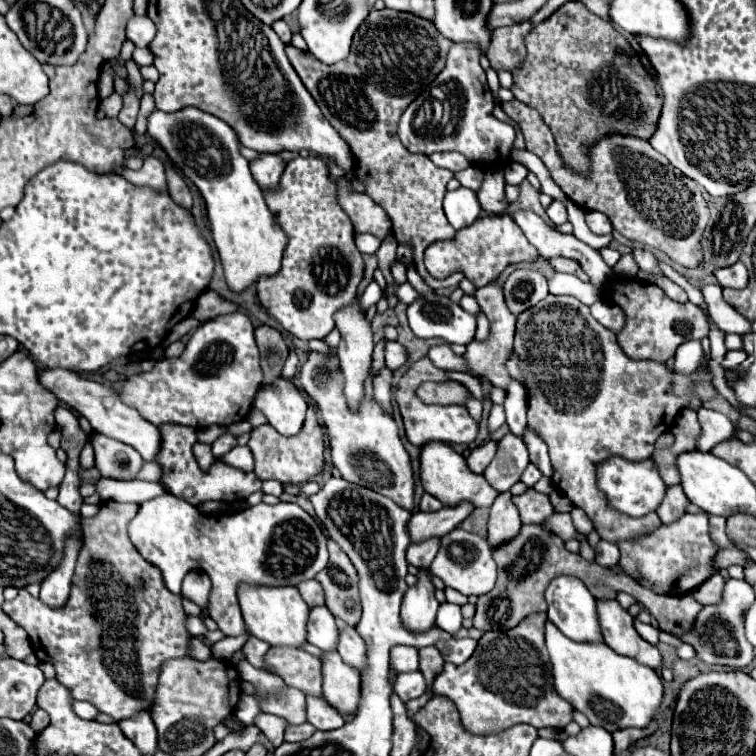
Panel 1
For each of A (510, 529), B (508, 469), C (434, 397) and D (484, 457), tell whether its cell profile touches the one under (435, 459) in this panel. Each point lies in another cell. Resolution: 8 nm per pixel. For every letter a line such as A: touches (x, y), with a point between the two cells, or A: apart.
A: touches (494, 501)
B: touches (489, 484)
C: apart
D: touches (470, 469)

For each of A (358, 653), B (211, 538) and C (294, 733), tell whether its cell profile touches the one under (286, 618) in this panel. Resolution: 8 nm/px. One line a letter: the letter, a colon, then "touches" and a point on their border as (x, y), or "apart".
A: apart
B: touches (254, 584)
C: apart

